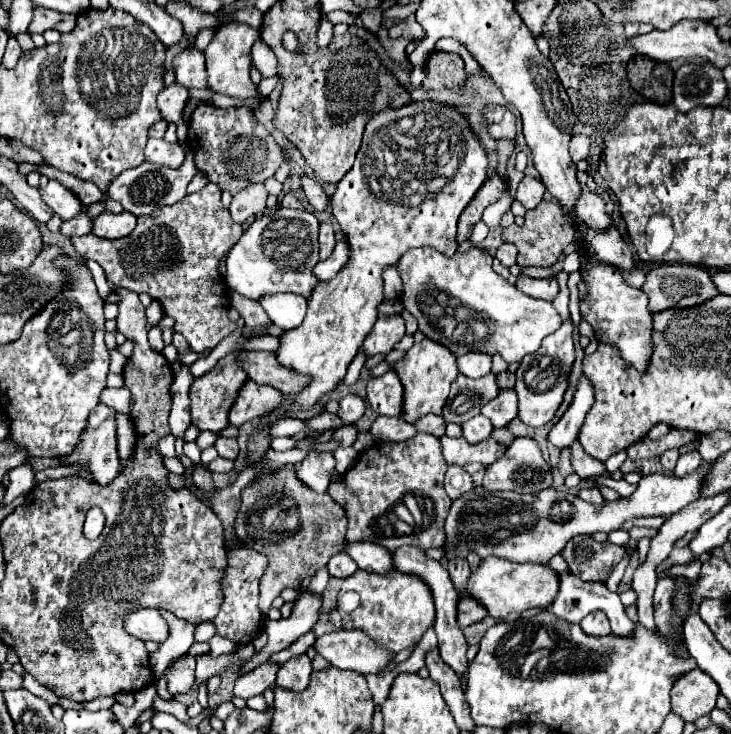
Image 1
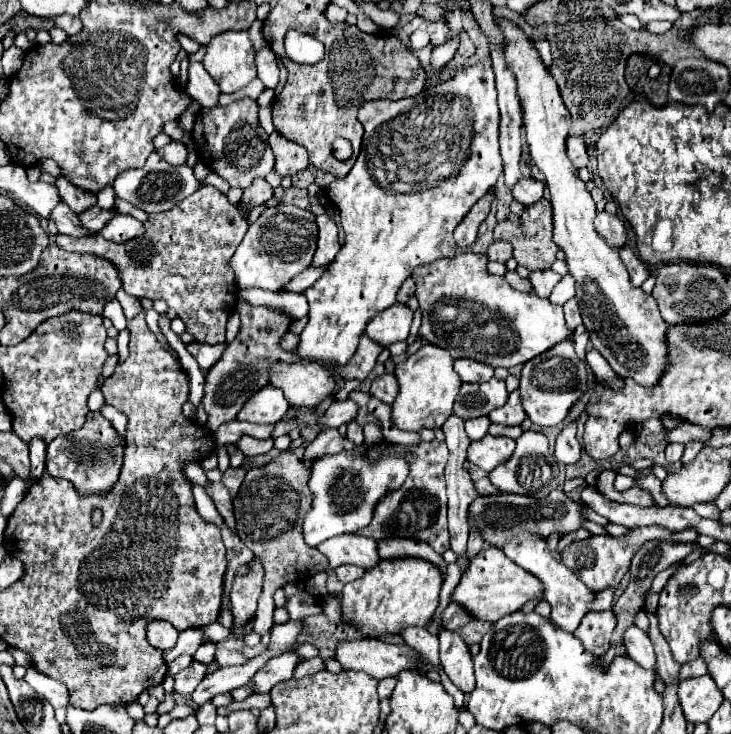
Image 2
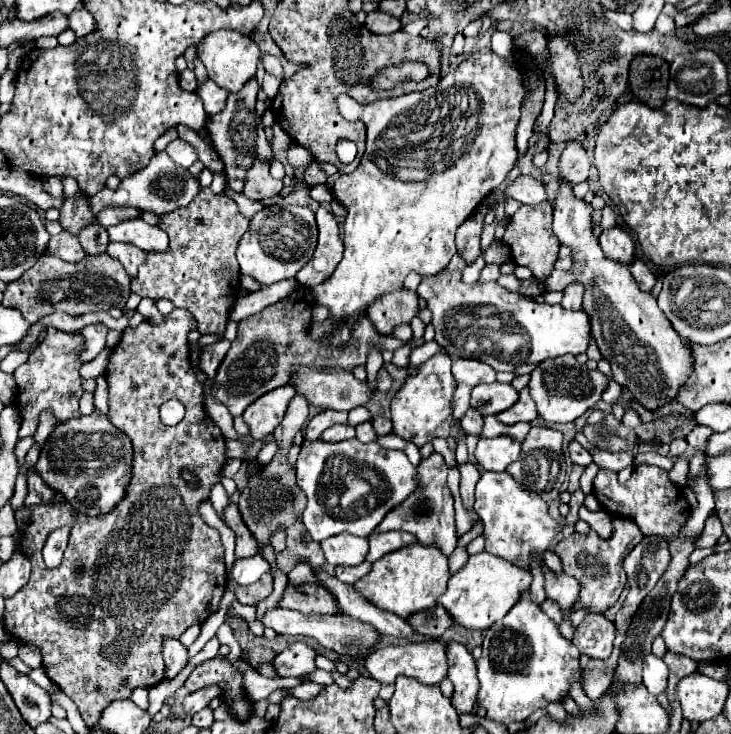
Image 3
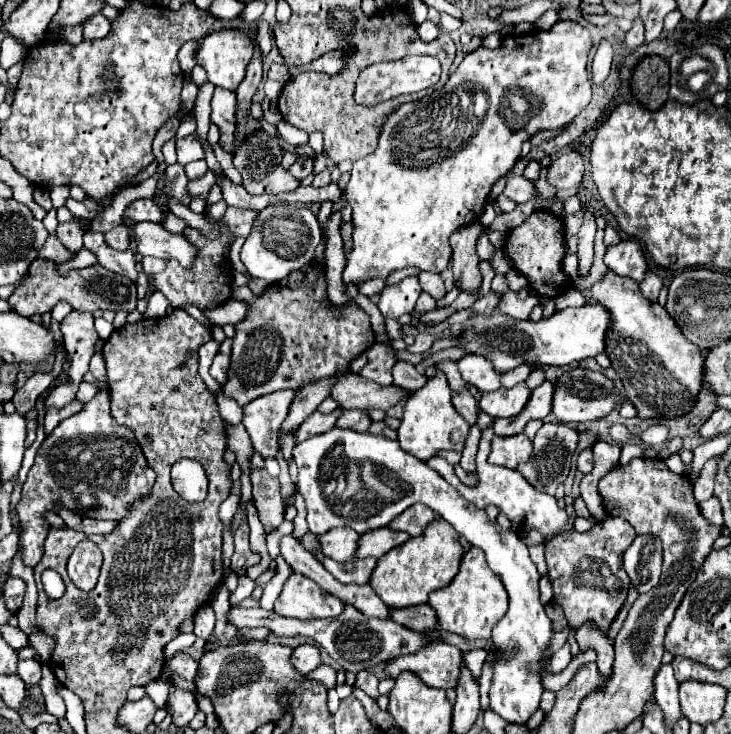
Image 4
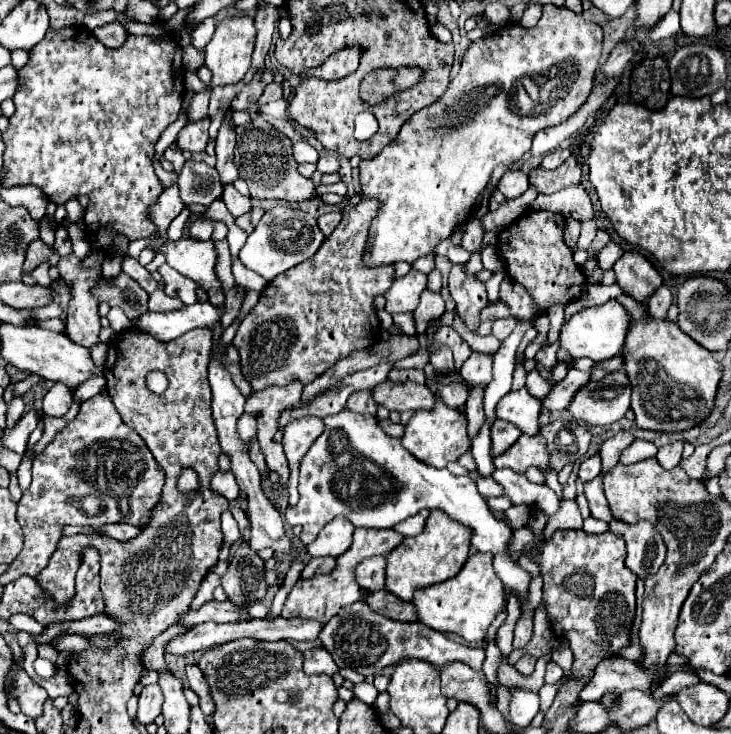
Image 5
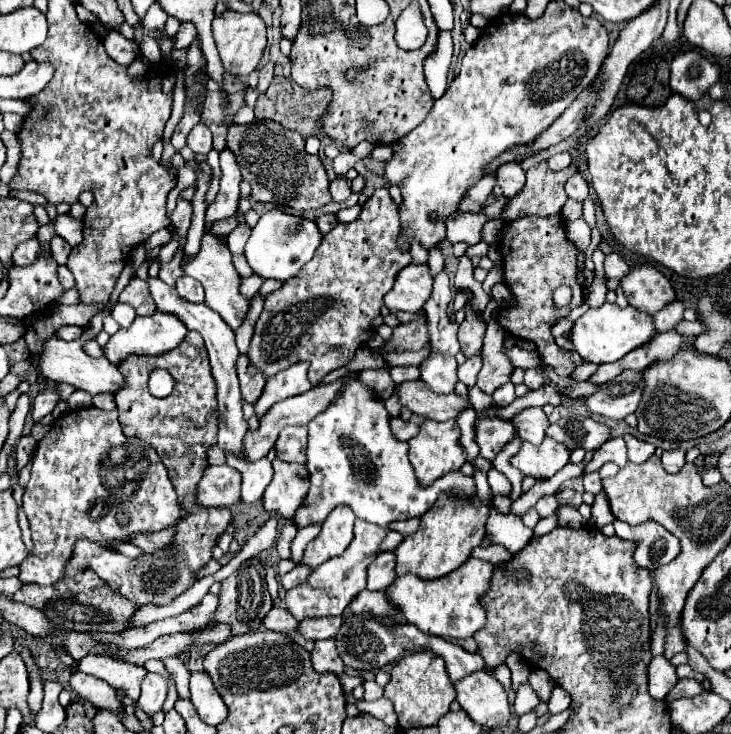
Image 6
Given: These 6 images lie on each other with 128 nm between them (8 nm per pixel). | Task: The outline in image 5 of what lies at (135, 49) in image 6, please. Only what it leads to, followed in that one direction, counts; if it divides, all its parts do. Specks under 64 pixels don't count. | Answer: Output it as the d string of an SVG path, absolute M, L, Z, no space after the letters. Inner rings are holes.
M112 22L112 24L98 26L98 28L92 30L92 34L94 34L102 44L106 44L108 48L118 48L118 46L122 46L124 40L126 40L126 36L128 36L120 22Z

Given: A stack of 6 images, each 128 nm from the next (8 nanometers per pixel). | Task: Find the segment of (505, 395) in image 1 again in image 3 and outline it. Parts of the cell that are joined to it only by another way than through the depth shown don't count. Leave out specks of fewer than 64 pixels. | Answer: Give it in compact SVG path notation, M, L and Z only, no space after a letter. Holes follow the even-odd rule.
M528 388L520 390L520 398L518 402L508 408L508 412L500 412L500 416L496 416L502 424L516 424L516 422L532 422L538 418L536 414L536 406L534 400L528 394Z

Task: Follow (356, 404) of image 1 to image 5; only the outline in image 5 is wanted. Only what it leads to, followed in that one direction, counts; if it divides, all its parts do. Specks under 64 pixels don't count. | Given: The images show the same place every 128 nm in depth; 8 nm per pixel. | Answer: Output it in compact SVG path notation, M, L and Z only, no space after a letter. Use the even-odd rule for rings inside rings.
M304 416L304 420L292 420L292 424L284 428L282 440L288 464L298 464L300 458L310 448L310 442L314 442L314 438L318 438L320 432L324 432L322 418Z

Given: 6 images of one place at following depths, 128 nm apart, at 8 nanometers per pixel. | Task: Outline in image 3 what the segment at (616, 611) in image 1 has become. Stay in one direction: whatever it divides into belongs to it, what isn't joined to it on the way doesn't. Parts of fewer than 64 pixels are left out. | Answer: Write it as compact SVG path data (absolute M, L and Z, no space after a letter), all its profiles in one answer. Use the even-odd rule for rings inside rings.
M484 472L476 484L476 504L478 516L484 524L484 540L486 552L506 558L510 562L522 562L532 568L532 556L544 554L550 542L558 536L566 520L556 524L548 516L548 504L540 496L532 496L524 488L520 488L507 472ZM544 562L540 564L542 574L544 574L544 588L546 596L554 602L558 602L560 612L562 612L562 622L560 622L560 632L569 640L573 639L574 626L570 622L570 614L576 608L576 600L580 598L580 584L576 578L564 574L564 572L554 572L550 570ZM652 652L644 656L644 686L652 694L662 694L666 690L666 680L668 680L668 668L662 662L662 658L654 656Z

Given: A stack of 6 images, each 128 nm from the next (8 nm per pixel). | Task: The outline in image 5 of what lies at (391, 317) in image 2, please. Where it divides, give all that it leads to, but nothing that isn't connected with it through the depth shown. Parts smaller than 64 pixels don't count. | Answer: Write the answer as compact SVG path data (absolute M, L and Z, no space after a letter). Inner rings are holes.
M410 270L406 276L394 280L392 288L384 294L386 298L386 312L412 312L420 302L420 294L426 288L426 276L418 270Z

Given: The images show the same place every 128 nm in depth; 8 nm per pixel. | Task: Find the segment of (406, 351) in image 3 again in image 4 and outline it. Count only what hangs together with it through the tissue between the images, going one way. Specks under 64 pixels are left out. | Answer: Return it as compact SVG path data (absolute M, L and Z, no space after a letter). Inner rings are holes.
M398 360L398 362L394 364L394 368L392 368L392 374L394 374L394 384L396 384L396 386L402 386L402 388L406 388L406 390L410 390L410 392L412 392L412 390L418 390L418 388L424 386L424 382L426 382L426 376L418 374L412 362L402 362L402 360Z

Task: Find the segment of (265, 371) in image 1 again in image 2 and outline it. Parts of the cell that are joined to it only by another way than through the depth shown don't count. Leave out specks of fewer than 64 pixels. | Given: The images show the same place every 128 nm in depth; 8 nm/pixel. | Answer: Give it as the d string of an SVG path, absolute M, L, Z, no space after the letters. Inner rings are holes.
M276 362L270 370L270 384L280 388L290 406L316 408L336 386L336 376L314 362Z

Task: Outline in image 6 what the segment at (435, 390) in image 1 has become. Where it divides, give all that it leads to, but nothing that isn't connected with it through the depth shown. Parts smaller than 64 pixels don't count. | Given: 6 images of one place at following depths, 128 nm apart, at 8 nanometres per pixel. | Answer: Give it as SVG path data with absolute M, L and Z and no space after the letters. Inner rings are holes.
M424 420L420 424L420 432L412 440L408 440L408 446L410 446L410 462L422 486L432 484L436 478L452 470L460 470L460 466L466 462L466 450L460 446L458 440L460 440L460 428L456 420L444 420L444 422Z

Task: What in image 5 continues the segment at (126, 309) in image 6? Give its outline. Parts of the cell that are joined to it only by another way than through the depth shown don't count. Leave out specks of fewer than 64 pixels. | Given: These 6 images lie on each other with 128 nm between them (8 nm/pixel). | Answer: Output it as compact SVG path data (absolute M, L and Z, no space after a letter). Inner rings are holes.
M110 308L110 312L108 312L108 320L114 332L120 332L120 330L130 328L130 320L124 316L124 312L122 312L120 308Z

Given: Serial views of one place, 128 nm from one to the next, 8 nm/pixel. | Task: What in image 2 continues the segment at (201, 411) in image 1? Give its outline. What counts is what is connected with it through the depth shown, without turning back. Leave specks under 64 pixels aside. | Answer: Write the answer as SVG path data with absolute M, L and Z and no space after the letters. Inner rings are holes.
M238 300L236 306L242 326L238 336L226 346L224 356L206 372L206 382L204 382L204 398L202 398L202 408L208 414L206 428L214 432L220 424L230 422L236 418L238 410L244 406L244 402L262 386L268 384L268 368L282 360L282 362L298 362L300 358L294 356L294 352L284 352L278 342L284 336L284 332L290 326L290 320L282 316L276 310L270 308L258 308L248 304L246 300Z

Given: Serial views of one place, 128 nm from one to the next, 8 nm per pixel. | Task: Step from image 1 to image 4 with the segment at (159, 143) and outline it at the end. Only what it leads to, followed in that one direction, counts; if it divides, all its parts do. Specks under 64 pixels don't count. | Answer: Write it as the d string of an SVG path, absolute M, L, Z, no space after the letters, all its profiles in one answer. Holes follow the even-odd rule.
M194 134L176 140L176 154L178 154L178 164L182 164L182 166L186 166L188 162L204 158L204 150Z

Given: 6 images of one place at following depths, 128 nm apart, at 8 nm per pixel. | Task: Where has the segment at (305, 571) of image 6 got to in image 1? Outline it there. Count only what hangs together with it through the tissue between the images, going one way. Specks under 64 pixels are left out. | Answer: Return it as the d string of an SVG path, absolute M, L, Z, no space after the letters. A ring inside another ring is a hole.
M340 552L340 554L332 556L326 568L328 568L330 576L338 576L338 578L348 578L358 570L356 562L346 552Z

